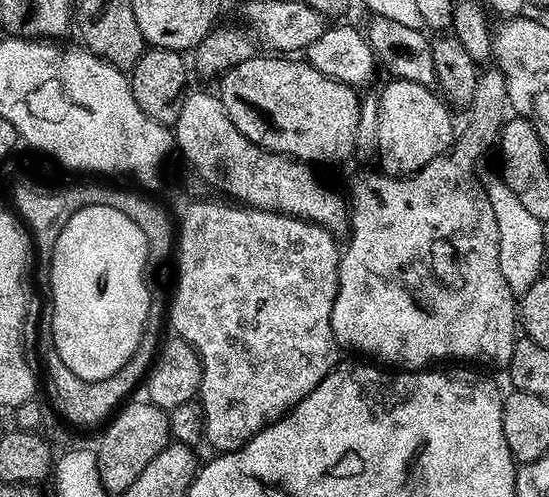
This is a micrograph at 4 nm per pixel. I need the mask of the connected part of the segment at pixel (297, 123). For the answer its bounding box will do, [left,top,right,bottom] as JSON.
[219,56,360,164]

